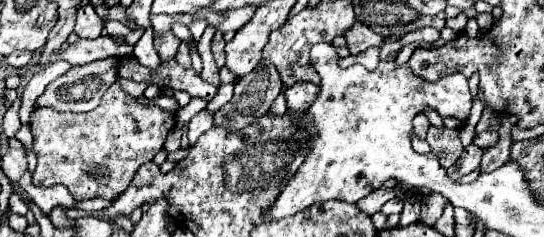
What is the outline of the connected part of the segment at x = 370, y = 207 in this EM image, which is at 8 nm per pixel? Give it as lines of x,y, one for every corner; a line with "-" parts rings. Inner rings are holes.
378,188
378,190
370,192
368,196
360,198
356,204
362,208
362,212
366,212
368,216
372,216
374,212
378,212
378,210
382,208
382,204
384,204
384,202
392,200
394,196
396,196
396,194
394,194
394,190
388,190
388,188

